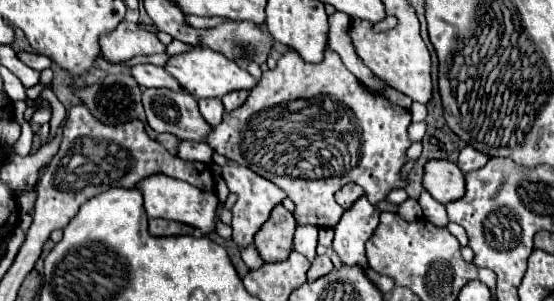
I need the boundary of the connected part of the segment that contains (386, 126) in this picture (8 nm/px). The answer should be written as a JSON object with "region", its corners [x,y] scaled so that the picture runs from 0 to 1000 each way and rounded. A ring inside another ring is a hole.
{"region":[[[522,166],[500,199],[493,233],[475,239],[464,286],[449,306],[446,339],[406,379],[399,412],[370,452],[370,478],[377,478],[392,512],[453,558],[468,585],[511,625],[532,678],[536,744],[601,757],[619,711],[619,691],[605,671],[605,638],[626,605],[648,611],[673,684],[695,664],[709,625],[735,618],[735,591],[724,585],[724,565],[735,538],[735,492],[742,485],[735,445],[738,412],[738,365],[709,352],[691,319],[662,306],[601,166],[590,166],[587,199],[576,213],[554,213],[543,186]]]}

